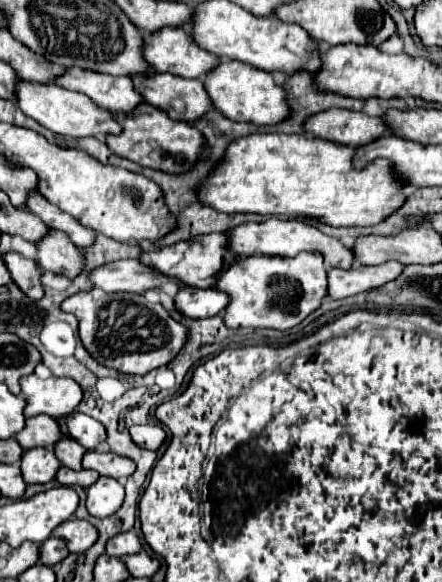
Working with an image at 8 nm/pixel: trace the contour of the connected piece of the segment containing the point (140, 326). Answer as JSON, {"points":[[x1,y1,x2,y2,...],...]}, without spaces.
{"points":[[77,292,63,300,63,312,71,312,79,322,79,338,87,352,103,366,123,374,147,374,169,364,187,338,187,328,175,322,161,304,147,302,141,294]]}

